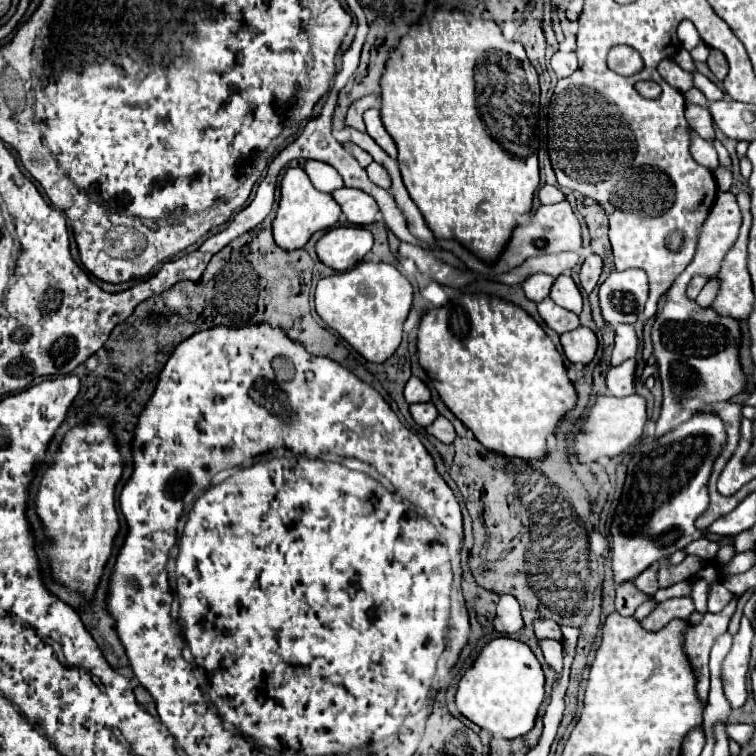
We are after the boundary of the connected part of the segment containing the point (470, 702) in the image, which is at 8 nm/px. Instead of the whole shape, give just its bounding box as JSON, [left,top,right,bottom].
[454,636,544,738]

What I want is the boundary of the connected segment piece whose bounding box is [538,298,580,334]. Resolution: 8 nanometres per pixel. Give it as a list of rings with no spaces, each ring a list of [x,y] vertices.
[[[550,298],[542,300],[538,304],[538,312],[542,316],[542,320],[552,328],[556,330],[558,334],[564,334],[564,332],[570,332],[570,330],[576,330],[580,326],[578,322],[578,316],[570,310],[564,310],[560,308],[556,302],[552,302]]]

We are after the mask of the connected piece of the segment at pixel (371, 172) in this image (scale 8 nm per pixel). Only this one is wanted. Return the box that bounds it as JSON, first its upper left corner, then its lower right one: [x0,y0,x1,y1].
[366,162,390,188]

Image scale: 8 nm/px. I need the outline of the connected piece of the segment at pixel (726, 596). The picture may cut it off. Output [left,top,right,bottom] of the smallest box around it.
[708,582,734,612]

